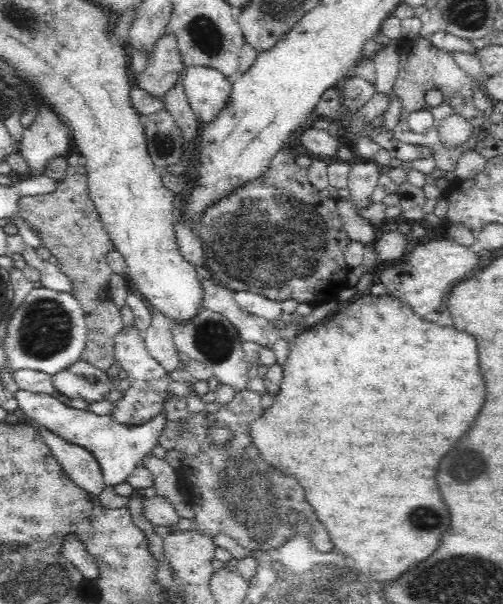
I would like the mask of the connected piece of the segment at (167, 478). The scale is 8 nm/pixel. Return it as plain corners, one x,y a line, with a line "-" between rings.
152,453
146,454
142,460
142,466
154,475
154,484
151,494
165,502
180,518
188,518
192,521
192,506
178,489
178,476
174,468
167,460
160,460

